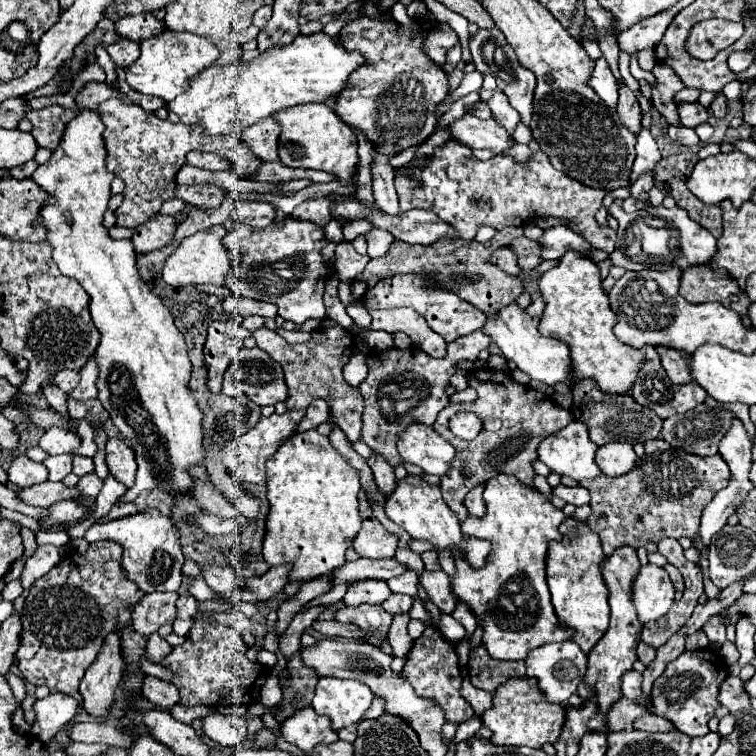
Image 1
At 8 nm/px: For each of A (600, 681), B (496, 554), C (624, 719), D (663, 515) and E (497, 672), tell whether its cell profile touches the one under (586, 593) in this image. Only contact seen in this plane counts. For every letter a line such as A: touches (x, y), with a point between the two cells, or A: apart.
A: touches (608, 604)
B: touches (547, 582)
C: apart
D: touches (597, 537)
E: apart

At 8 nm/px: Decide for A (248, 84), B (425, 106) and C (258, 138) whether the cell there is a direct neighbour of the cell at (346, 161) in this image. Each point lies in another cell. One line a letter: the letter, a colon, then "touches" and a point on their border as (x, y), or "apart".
A: touches (298, 105)
B: touches (340, 118)
C: touches (277, 136)

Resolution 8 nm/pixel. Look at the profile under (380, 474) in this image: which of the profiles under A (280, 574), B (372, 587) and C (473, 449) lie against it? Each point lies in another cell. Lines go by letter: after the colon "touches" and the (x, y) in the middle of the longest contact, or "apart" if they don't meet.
A: apart
B: apart
C: apart

